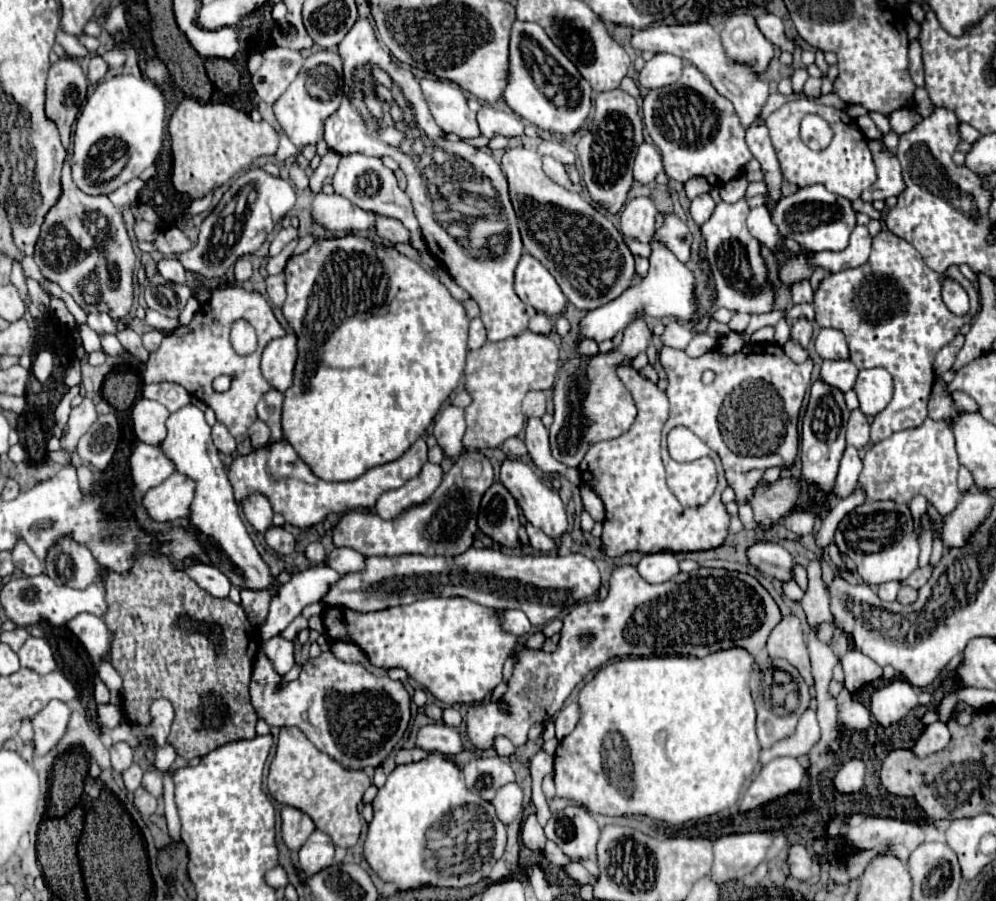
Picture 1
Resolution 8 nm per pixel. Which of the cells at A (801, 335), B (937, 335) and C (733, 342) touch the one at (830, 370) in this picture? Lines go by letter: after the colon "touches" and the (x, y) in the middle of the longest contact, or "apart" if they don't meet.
A: apart
B: touches (854, 363)
C: apart

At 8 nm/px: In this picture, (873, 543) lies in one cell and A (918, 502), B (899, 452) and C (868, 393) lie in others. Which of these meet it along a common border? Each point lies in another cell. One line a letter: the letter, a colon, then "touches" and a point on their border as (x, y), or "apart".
A: touches (911, 514)
B: touches (887, 500)
C: apart

